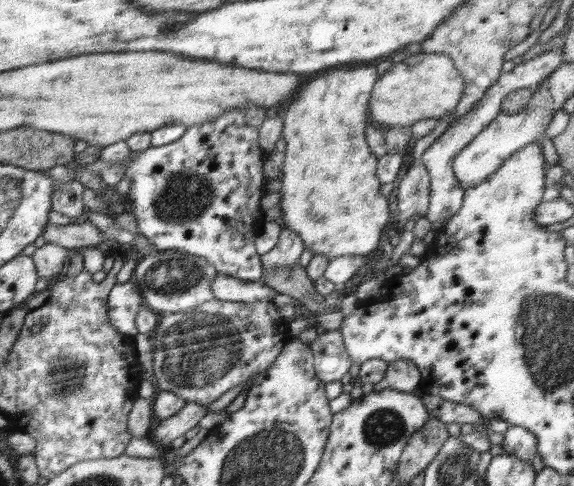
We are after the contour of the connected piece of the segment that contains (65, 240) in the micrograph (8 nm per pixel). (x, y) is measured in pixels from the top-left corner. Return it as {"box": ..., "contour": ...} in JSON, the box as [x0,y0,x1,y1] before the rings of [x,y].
{"box":[36,221,107,250],"contour":[[[90,221],[77,225],[53,225],[47,224],[46,230],[40,235],[40,240],[36,244],[56,243],[68,250],[76,248],[97,247],[101,242],[107,240],[100,234],[98,228],[92,225]]]}

